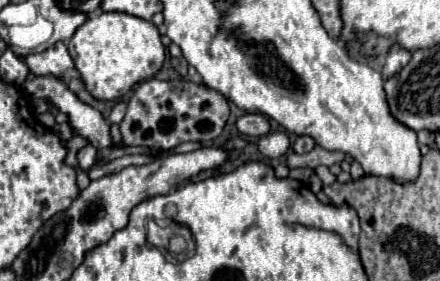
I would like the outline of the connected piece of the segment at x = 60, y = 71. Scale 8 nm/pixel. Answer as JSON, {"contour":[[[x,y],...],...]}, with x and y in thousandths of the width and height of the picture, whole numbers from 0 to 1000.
{"contour":[[[127,153],[109,167],[100,189],[77,189],[55,203],[59,231],[77,267],[114,267],[127,281],[145,281],[145,260],[168,246],[168,217],[155,196],[155,174],[145,153]]]}

